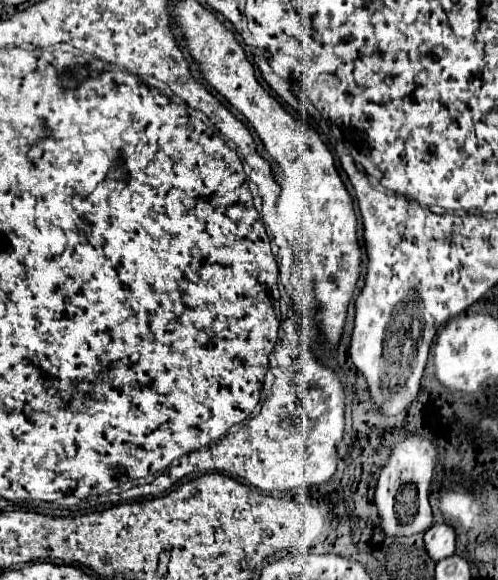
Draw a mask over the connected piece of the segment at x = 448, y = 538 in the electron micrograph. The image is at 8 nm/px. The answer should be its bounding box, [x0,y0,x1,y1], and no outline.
[425,524,455,562]

